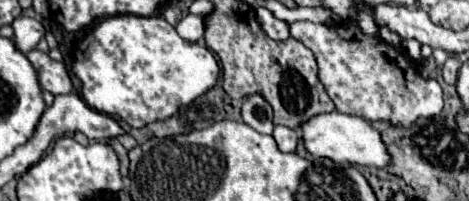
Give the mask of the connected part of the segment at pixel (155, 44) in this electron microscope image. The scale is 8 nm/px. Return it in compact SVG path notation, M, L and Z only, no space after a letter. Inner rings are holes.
M112 16L98 22L94 30L78 44L72 72L82 82L82 98L90 108L116 116L132 128L144 128L152 122L168 120L180 106L188 106L196 98L210 92L220 78L220 68L214 54L198 42L182 40L174 26L170 26L162 16Z

